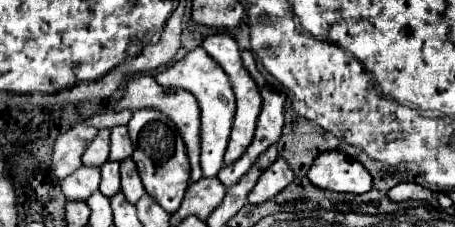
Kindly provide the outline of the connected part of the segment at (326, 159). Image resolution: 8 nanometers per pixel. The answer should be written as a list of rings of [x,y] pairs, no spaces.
[[[325,152],[317,156],[309,168],[309,180],[323,190],[363,194],[371,190],[371,174],[357,160],[341,152]]]

